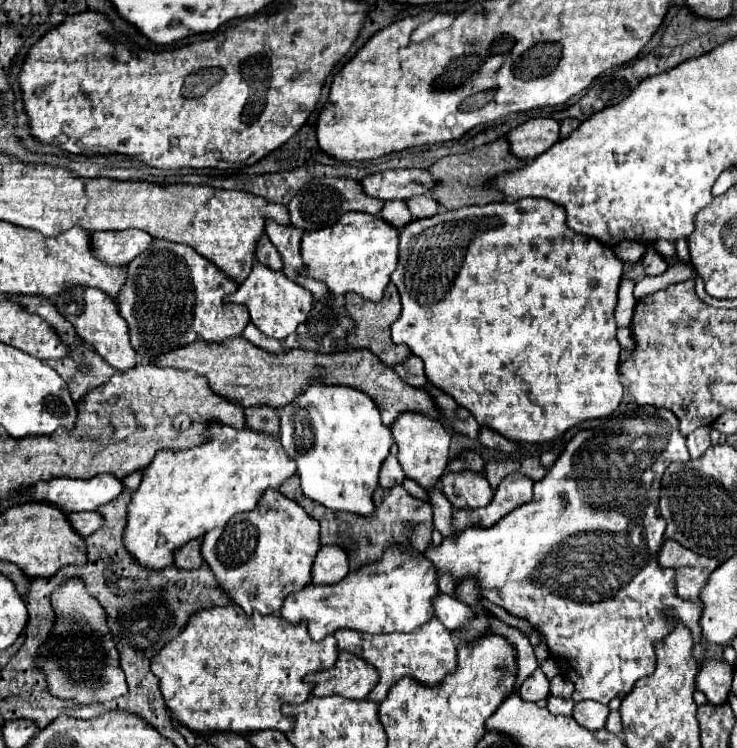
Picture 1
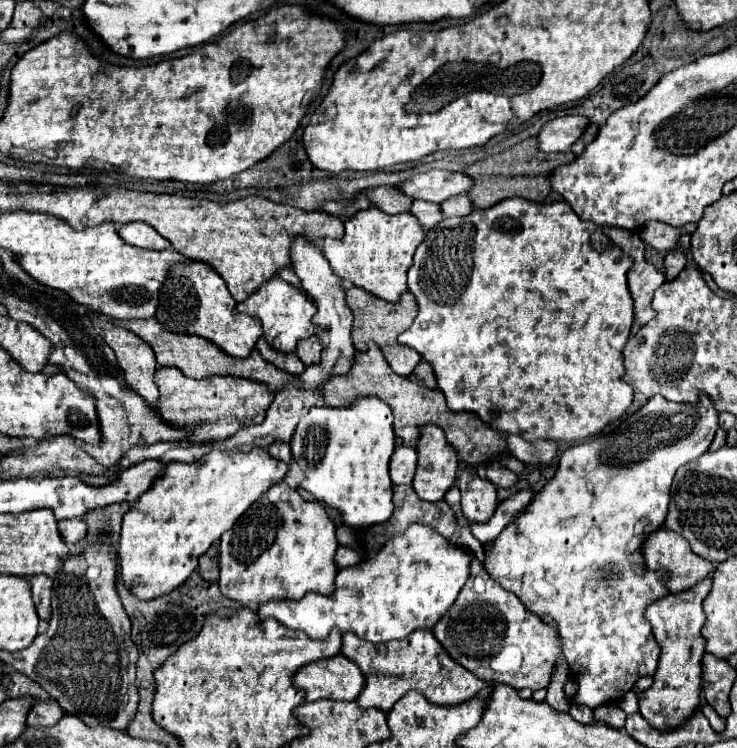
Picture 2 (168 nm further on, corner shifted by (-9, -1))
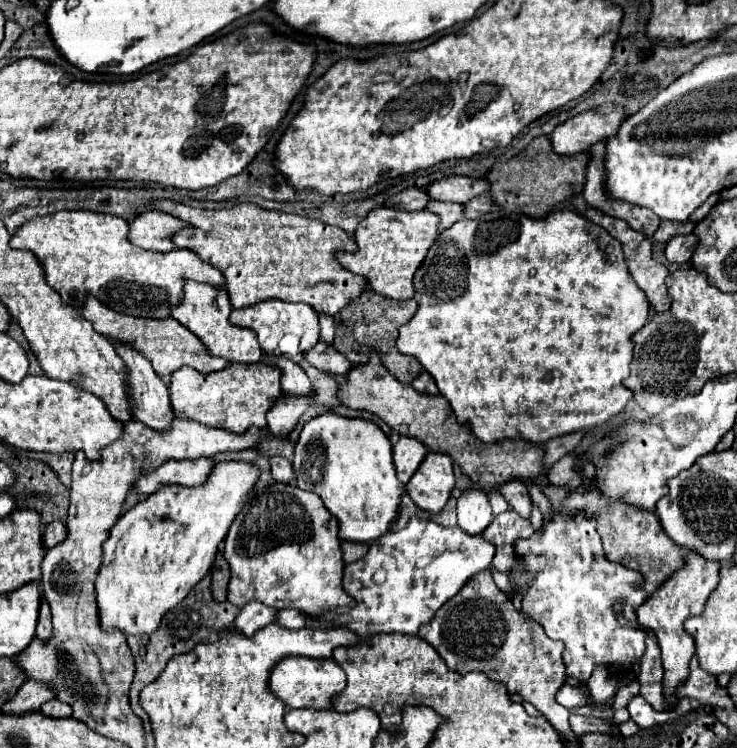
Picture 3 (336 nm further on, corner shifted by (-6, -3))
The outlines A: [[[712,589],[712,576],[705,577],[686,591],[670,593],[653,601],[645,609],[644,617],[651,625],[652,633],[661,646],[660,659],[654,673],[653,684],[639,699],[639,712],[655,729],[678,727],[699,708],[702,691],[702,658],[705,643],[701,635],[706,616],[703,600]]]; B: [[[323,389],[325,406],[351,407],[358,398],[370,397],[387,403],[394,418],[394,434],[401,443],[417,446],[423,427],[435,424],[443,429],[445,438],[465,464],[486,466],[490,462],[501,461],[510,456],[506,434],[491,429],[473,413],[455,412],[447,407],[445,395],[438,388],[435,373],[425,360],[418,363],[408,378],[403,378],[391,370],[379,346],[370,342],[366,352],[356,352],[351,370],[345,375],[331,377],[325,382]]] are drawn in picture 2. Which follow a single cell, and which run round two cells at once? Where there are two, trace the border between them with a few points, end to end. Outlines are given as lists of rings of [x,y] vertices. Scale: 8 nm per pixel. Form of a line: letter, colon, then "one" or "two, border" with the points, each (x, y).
A: one
B: two, border (408, 378), (420, 386), (438, 388)

